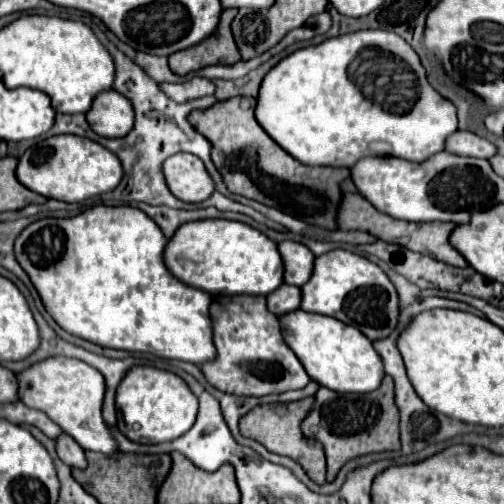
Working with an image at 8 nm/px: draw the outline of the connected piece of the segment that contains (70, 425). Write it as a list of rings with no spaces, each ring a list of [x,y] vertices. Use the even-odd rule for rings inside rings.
[[[48,357],[48,361],[40,361],[16,373],[16,379],[20,381],[20,401],[28,407],[44,411],[64,433],[72,435],[82,449],[104,455],[118,453],[118,445],[102,419],[104,377],[88,363],[68,357]]]

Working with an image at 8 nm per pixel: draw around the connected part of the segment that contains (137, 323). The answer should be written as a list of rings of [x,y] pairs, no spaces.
[[[96,205],[70,219],[44,217],[30,223],[16,237],[14,255],[36,287],[44,309],[66,333],[100,347],[152,353],[156,357],[188,361],[194,365],[212,361],[216,349],[212,343],[212,325],[208,315],[210,295],[168,273],[162,261],[164,245],[166,237],[144,211],[128,205]]]

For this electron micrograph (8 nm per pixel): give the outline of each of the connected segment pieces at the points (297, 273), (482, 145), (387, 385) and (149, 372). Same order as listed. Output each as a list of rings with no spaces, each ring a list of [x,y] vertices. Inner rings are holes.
[[[280,241],[278,251],[284,261],[284,283],[302,287],[312,275],[314,267],[312,251],[296,241]]]
[[[470,131],[452,133],[452,137],[448,137],[446,141],[446,151],[456,155],[480,157],[480,159],[488,159],[496,155],[496,147],[488,139],[482,139]]]
[[[384,375],[382,385],[370,393],[336,393],[320,387],[314,405],[302,421],[302,433],[318,439],[326,453],[326,479],[334,481],[338,469],[352,457],[400,449],[398,407],[394,403],[394,381]]]
[[[136,365],[116,389],[118,429],[136,443],[164,443],[184,435],[196,421],[198,399],[174,373],[150,365]]]

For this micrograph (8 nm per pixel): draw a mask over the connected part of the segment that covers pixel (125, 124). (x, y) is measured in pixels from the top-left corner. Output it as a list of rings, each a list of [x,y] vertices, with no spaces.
[[[108,89],[96,95],[86,121],[100,137],[124,137],[134,127],[134,109],[124,95]]]

